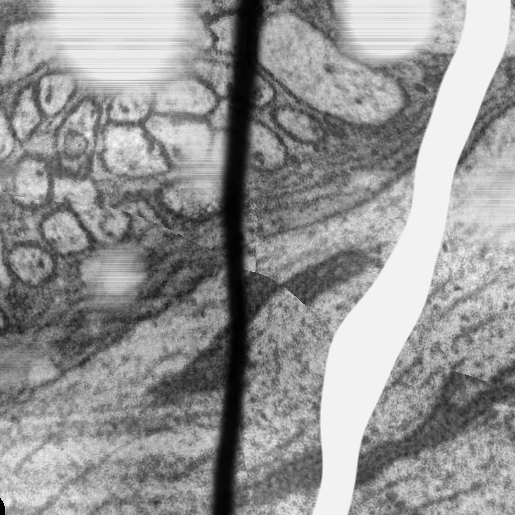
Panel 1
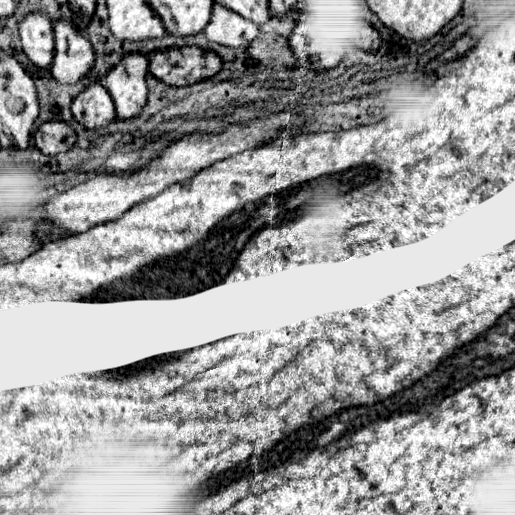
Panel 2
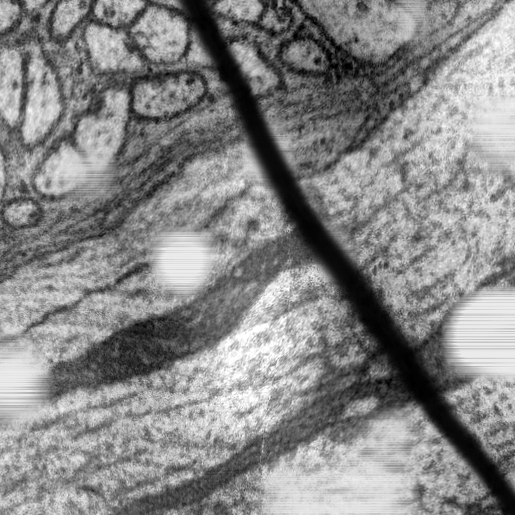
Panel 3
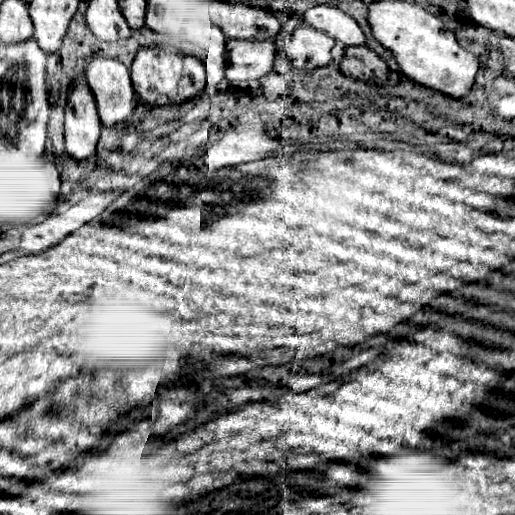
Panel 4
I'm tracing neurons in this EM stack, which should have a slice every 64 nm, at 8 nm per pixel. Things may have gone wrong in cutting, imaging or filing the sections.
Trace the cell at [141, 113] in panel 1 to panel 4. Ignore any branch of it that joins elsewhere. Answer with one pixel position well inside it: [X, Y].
[130, 0]

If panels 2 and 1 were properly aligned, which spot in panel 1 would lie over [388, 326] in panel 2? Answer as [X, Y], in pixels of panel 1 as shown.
[407, 366]

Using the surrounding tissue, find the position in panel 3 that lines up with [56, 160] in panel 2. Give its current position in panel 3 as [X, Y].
[29, 235]

